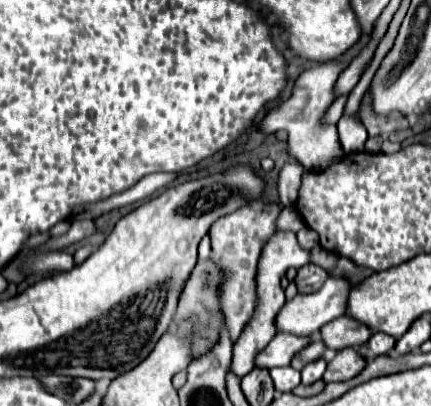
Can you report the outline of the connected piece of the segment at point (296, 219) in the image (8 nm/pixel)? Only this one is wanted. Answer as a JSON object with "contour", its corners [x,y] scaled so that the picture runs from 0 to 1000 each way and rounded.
{"contour":[[[659,510],[659,525],[650,525],[650,564],[654,569],[696,569],[705,559],[705,544],[687,510]]]}

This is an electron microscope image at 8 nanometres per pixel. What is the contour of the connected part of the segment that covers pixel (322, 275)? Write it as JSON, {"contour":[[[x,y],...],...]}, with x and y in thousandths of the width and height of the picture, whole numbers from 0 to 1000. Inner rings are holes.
{"contour":[[[715,648],[691,663],[691,677],[687,677],[691,722],[733,722],[733,712],[742,712],[756,687],[761,687],[761,672],[747,658]]]}

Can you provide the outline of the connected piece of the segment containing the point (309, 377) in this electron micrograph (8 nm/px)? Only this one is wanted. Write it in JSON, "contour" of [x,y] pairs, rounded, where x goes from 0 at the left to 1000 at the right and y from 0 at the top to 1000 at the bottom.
{"contour":[[[742,879],[742,884],[724,889],[724,894],[715,894],[715,899],[701,909],[701,943],[705,943],[705,948],[719,948],[719,943],[747,933],[752,914],[756,914],[756,884]]]}

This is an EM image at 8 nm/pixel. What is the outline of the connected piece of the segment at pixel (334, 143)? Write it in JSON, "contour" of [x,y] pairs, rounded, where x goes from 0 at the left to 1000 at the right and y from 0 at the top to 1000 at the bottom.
{"contour":[[[752,155],[729,170],[705,175],[682,209],[677,239],[659,249],[645,268],[626,273],[617,293],[608,298],[613,328],[640,328],[650,318],[664,318],[668,328],[668,372],[682,392],[705,401],[715,421],[752,421],[766,406],[794,397],[798,372],[789,362],[789,342],[775,308],[742,308],[742,288],[761,268],[761,259],[775,249],[775,204],[798,165],[789,155]]]}

